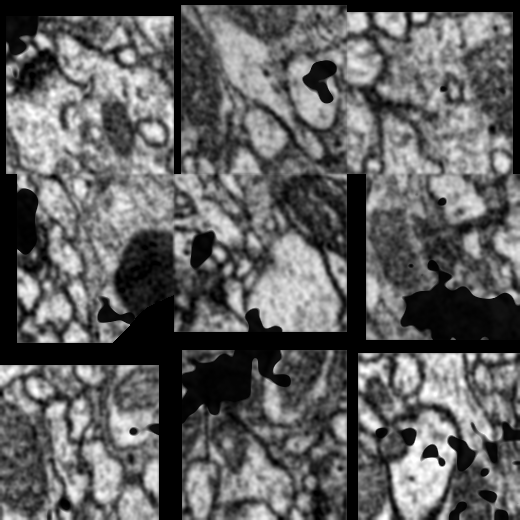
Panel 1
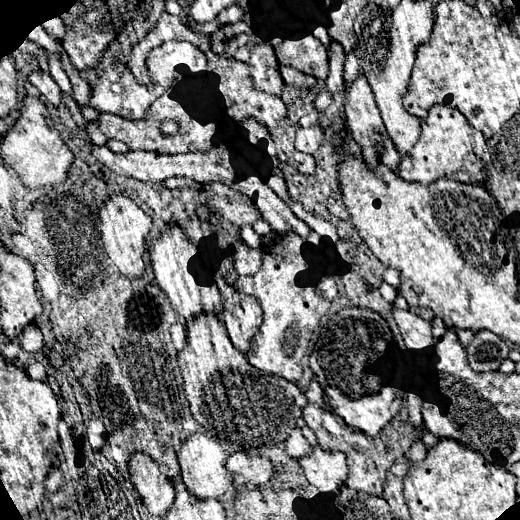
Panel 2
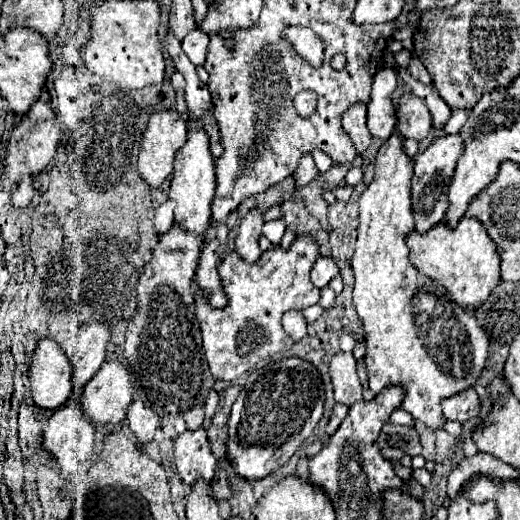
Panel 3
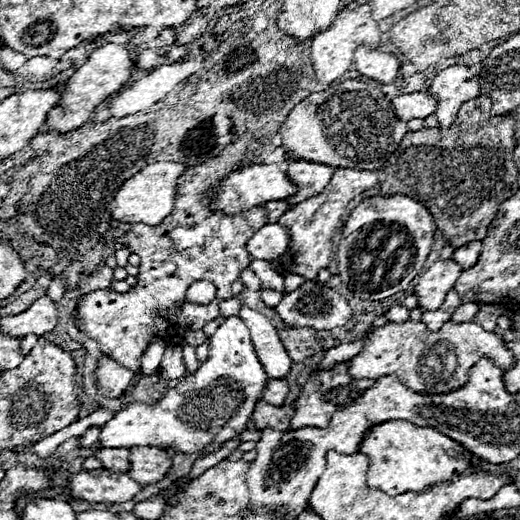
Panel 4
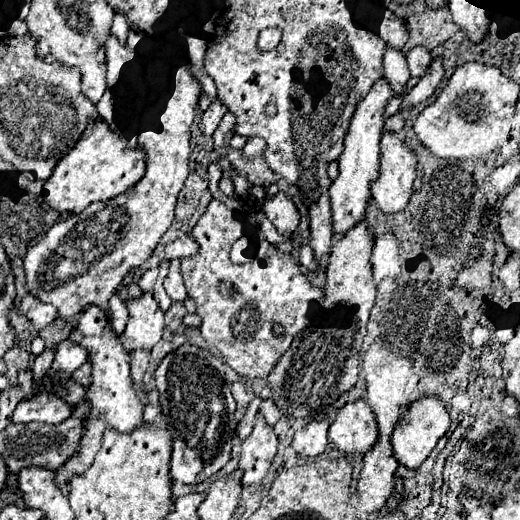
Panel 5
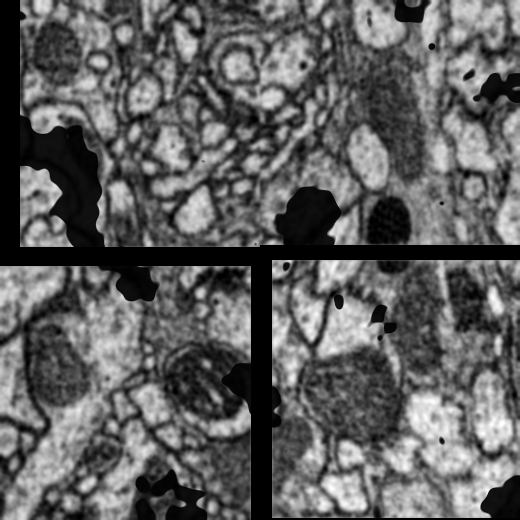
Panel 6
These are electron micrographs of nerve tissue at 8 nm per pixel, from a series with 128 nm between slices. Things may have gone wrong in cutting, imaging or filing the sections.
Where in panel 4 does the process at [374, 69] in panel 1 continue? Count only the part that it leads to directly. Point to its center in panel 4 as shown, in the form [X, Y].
[217, 402]

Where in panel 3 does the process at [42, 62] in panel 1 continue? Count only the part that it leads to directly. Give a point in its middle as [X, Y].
[233, 339]

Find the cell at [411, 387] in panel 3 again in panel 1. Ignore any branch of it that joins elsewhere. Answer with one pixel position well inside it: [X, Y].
[295, 382]

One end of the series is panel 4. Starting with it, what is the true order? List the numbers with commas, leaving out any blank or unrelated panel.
4, 6, 2, 3, 5, 1

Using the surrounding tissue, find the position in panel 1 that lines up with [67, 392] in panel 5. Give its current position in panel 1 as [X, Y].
[210, 288]

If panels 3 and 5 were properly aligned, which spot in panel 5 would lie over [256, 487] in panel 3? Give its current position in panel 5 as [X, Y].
[179, 472]

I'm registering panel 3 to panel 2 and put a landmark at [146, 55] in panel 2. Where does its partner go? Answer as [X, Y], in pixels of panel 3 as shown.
[280, 29]

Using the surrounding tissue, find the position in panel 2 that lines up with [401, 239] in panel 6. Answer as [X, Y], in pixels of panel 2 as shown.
[141, 350]

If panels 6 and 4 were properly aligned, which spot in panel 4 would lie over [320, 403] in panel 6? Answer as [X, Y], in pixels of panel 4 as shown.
[366, 147]

